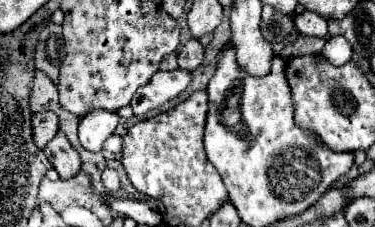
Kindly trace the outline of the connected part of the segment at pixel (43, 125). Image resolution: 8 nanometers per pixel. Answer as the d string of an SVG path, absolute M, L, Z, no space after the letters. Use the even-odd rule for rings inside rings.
M38 112L32 116L34 142L38 148L44 148L58 132L58 116L54 112Z

